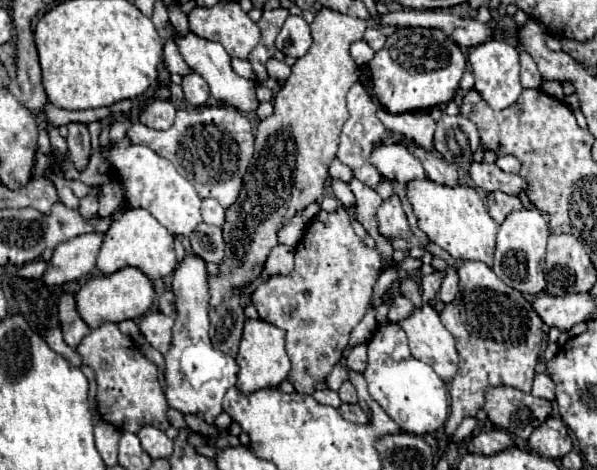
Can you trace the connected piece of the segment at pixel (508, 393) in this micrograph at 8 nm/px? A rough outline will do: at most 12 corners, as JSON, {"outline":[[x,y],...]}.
{"outline":[[509,386],[485,394],[495,426],[527,440],[551,402]]}

